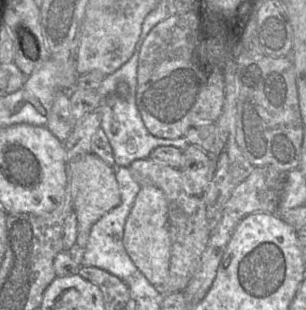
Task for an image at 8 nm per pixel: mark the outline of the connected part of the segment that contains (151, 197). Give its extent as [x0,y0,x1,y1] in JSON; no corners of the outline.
[123,186,171,293]

